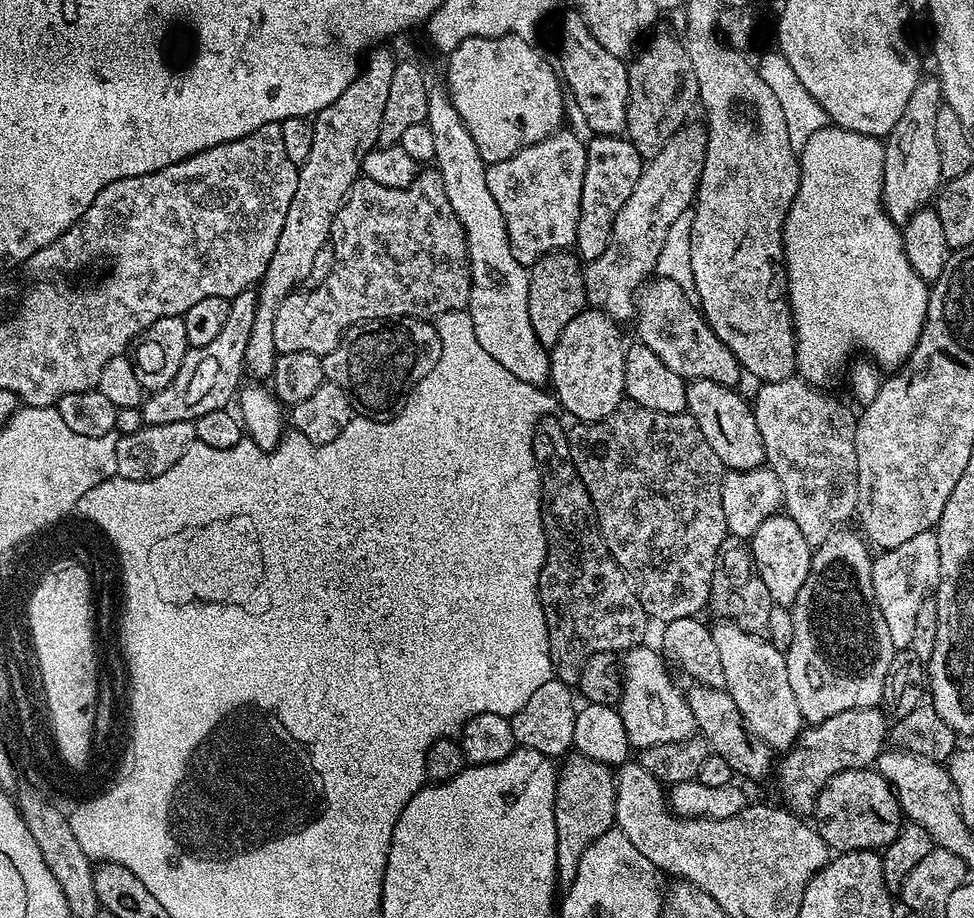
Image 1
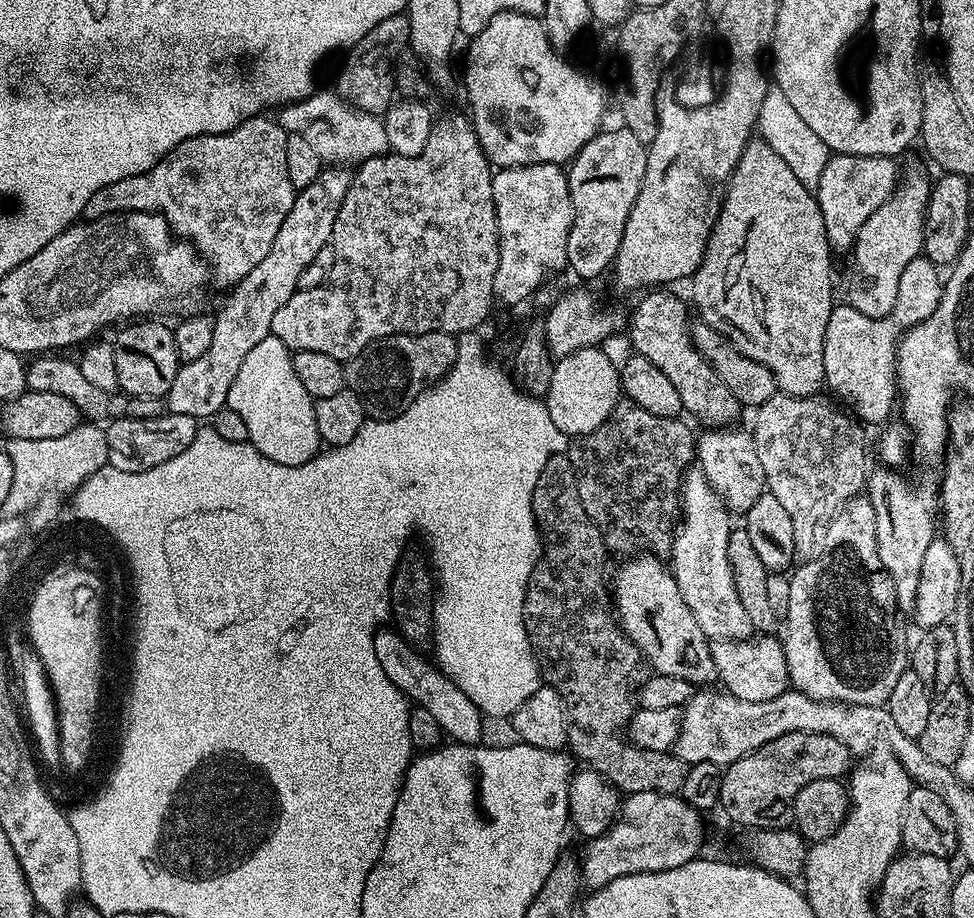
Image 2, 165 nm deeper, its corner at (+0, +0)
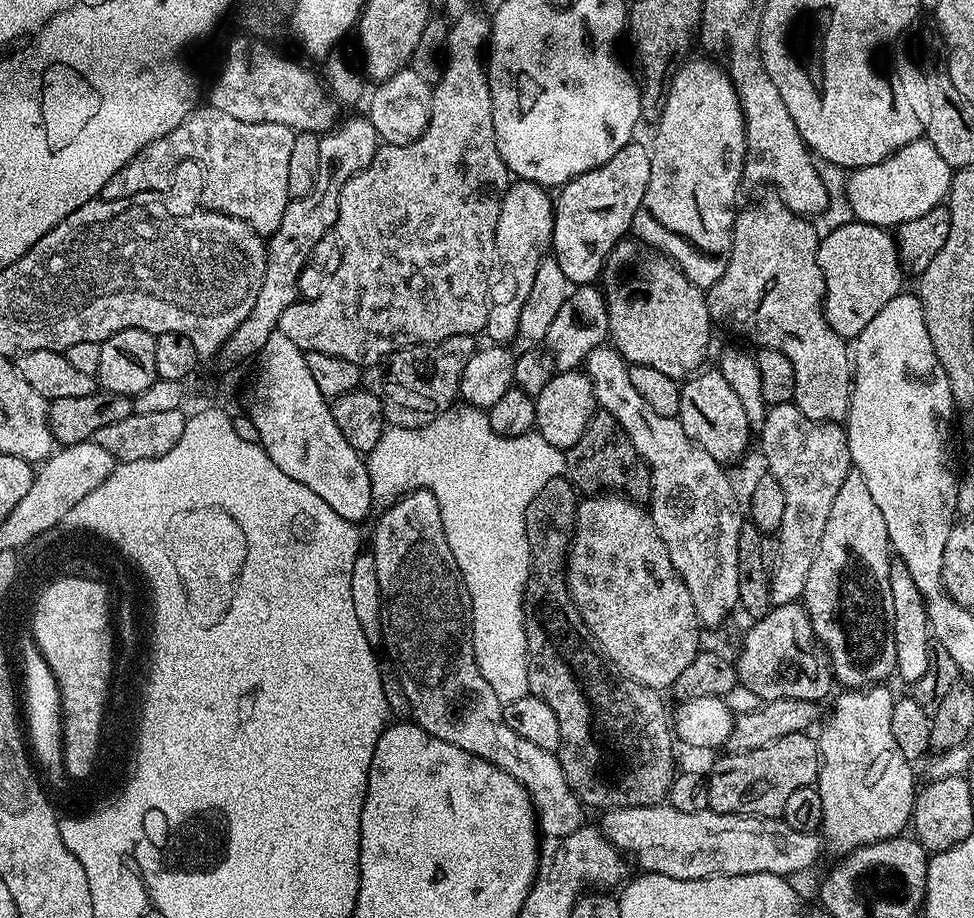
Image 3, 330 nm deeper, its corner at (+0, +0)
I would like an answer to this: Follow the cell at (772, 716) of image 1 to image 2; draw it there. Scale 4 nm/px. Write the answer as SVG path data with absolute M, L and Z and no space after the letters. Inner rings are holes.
M692 466L683 474L682 481L682 515L674 528L672 536L672 548L670 551L670 567L672 575L678 582L678 590L694 610L694 618L698 618L698 626L712 640L747 640L753 635L754 629L750 622L750 614L746 614L742 607L742 598L738 598L738 590L734 586L734 574L730 570L730 558L728 557L728 539L734 530L731 524L730 513L724 506L724 500L710 486L710 482L704 477L699 467Z

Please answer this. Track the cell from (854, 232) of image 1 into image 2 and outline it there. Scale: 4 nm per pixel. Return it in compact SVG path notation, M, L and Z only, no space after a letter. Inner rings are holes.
M829 155L826 170L822 170L822 178L814 190L816 201L824 215L824 225L829 245L833 249L851 249L856 241L858 230L886 198L898 183L898 164L890 156L841 156Z

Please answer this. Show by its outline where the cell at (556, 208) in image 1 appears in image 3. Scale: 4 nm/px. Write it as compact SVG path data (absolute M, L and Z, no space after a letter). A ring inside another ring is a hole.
M517 179L509 183L498 210L496 227L496 264L498 271L490 284L490 303L484 332L489 341L508 346L516 340L518 318L522 306L534 286L534 274L538 266L549 255L554 230L554 200L543 184ZM549 196L549 197L548 197ZM500 272L500 273L499 273Z

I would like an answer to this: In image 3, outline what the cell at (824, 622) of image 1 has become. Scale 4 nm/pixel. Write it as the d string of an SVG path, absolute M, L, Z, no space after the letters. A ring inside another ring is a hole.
M855 470L849 472L846 482L838 486L838 494L834 497L834 506L830 506L830 518L826 518L826 530L822 530L822 542L818 542L818 554L814 554L814 566L810 566L810 575L806 578L806 586L802 597L804 609L808 611L808 617L812 623L812 634L819 640L824 651L828 654L828 662L832 666L832 674L837 685L848 690L857 688L870 688L880 686L884 680L890 677L896 670L896 655L894 654L894 602L890 599L890 545L888 531L886 530L886 518L882 518L882 510L874 502L870 495L870 489L866 487L866 478Z

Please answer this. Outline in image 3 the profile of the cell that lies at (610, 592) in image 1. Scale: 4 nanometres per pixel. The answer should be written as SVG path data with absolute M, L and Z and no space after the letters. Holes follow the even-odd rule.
M562 475L550 478L550 482L546 482L546 486L542 486L534 498L530 498L530 506L526 506L524 521L532 559L524 587L528 691L533 696L541 696L558 717L558 755L562 774L581 804L599 810L659 804L667 797L672 780L678 774L676 760L672 757L674 732L670 727L670 712L664 709L664 700L660 697L663 695L657 689L629 680L609 667L571 602L564 569L568 562L572 533L576 531L577 503L576 485L567 475Z

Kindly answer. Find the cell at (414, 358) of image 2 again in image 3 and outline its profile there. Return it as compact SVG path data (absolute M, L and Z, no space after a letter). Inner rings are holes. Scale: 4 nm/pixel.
M455 336L446 338L437 344L412 344L409 348L400 348L391 352L377 364L367 365L362 372L363 387L384 408L384 415L393 425L416 426L421 423L422 417L425 421L432 420L441 412L447 412L449 408L457 403L460 396L460 383L462 382L462 370L466 370L466 362L475 354L478 347L476 336Z

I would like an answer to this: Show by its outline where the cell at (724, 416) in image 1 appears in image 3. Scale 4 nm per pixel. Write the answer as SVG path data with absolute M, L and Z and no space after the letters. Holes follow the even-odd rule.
M632 239L618 241L604 263L602 291L608 302L608 335L629 365L651 366L653 370L683 382L705 367L704 359L712 344L714 321L708 312L708 297L705 289L700 289L674 261Z

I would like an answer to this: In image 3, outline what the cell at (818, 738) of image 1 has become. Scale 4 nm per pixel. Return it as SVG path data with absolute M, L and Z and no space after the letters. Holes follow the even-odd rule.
M795 732L786 734L758 750L749 752L729 751L728 756L724 756L716 765L713 766L712 772L707 773L708 789L710 790L709 809L713 812L722 814L738 813L739 816L775 816L783 817L784 807L790 794L794 790L806 788L817 783L820 775L820 750L815 739L811 740L808 732Z

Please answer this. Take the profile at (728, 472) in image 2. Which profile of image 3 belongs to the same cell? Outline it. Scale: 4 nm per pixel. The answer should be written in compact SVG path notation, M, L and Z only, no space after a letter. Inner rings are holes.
M701 370L695 376L689 376L680 385L680 415L678 417L682 430L710 458L714 458L725 466L731 465L731 460L736 460L748 448L748 427L746 411L742 401L734 394L726 379L718 370Z

